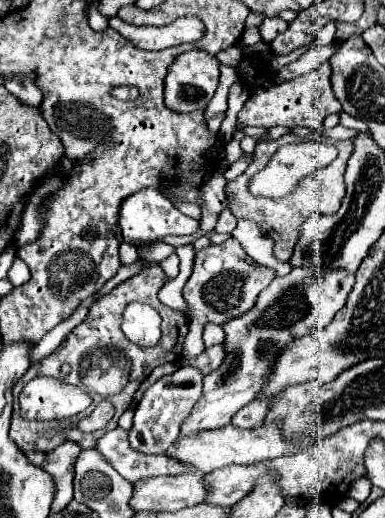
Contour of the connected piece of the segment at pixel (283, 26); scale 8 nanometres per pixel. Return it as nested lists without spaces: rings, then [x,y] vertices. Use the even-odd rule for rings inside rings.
[[[268,17],[262,25],[260,25],[260,33],[262,33],[262,39],[266,41],[266,43],[270,43],[270,41],[274,41],[280,33],[284,33],[288,29],[288,23],[284,21],[284,19],[280,19],[280,17]]]

